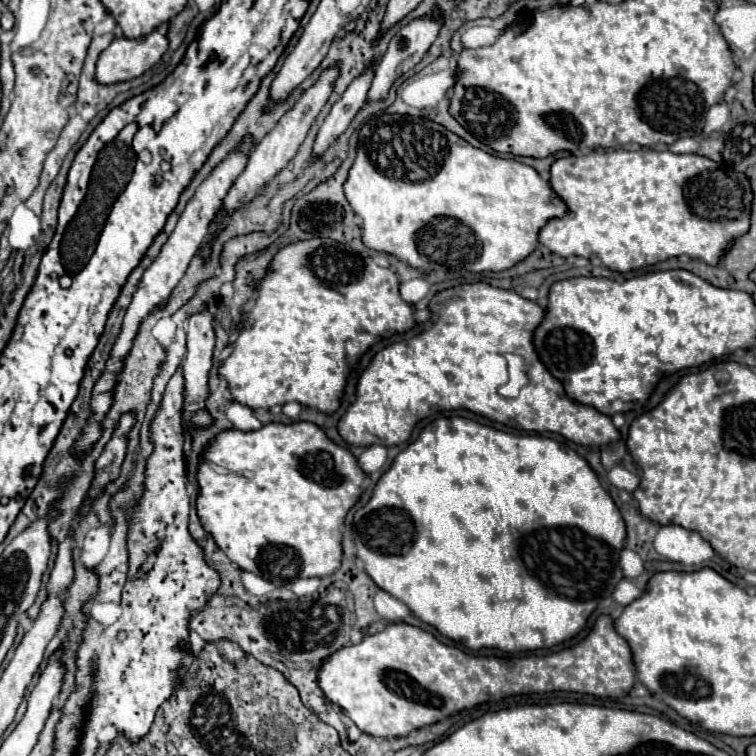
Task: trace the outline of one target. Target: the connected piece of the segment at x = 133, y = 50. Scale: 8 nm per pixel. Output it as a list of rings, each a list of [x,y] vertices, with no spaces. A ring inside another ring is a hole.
[[[154,29],[140,39],[116,37],[102,53],[96,65],[96,81],[110,85],[130,81],[148,71],[168,49],[168,37]]]

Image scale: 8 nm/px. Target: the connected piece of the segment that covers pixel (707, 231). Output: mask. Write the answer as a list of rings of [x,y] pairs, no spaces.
[[[602,151],[582,157],[560,157],[550,167],[550,187],[568,205],[566,217],[550,219],[538,233],[538,243],[554,255],[580,255],[600,259],[612,271],[636,271],[656,261],[688,255],[708,265],[720,261],[732,239],[744,235],[750,227],[752,189],[746,175],[722,167],[700,155],[676,155],[672,151]]]

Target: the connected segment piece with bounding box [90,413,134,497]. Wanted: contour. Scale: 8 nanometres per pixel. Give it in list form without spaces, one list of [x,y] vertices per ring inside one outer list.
[[[132,413],[122,415],[120,425],[114,431],[114,437],[104,447],[100,459],[96,461],[96,477],[94,477],[94,483],[92,483],[92,489],[90,489],[90,497],[100,495],[100,491],[104,489],[104,485],[108,481],[112,481],[112,479],[118,477],[120,465],[122,465],[124,455],[126,455],[126,433],[130,431],[132,425],[134,425]]]

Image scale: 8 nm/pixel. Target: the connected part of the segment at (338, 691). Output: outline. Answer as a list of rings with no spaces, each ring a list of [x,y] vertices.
[[[598,615],[590,633],[576,645],[550,655],[528,657],[476,657],[458,647],[440,643],[432,633],[412,627],[408,623],[390,623],[380,633],[364,635],[360,643],[338,649],[322,661],[318,669],[318,685],[332,705],[336,705],[358,729],[374,737],[400,737],[414,729],[432,725],[462,709],[486,701],[500,701],[508,695],[548,693],[548,691],[578,691],[596,697],[620,697],[634,685],[634,663],[628,643],[616,633],[612,617]]]

